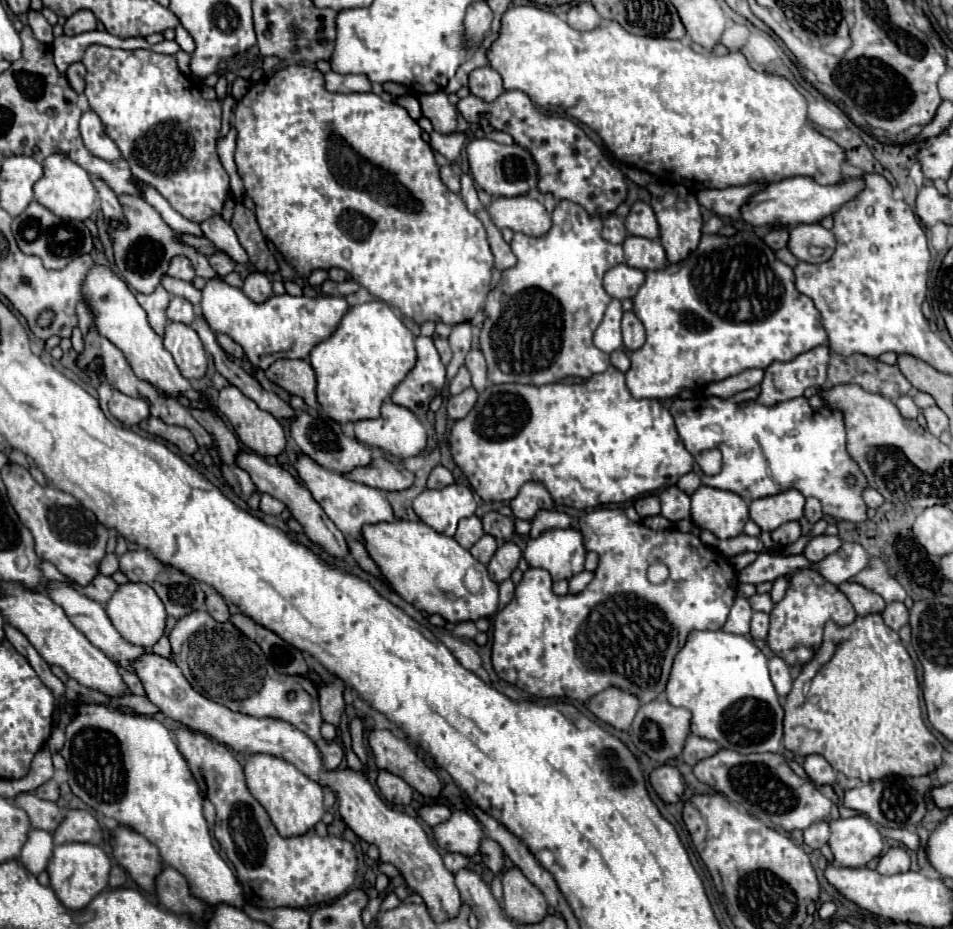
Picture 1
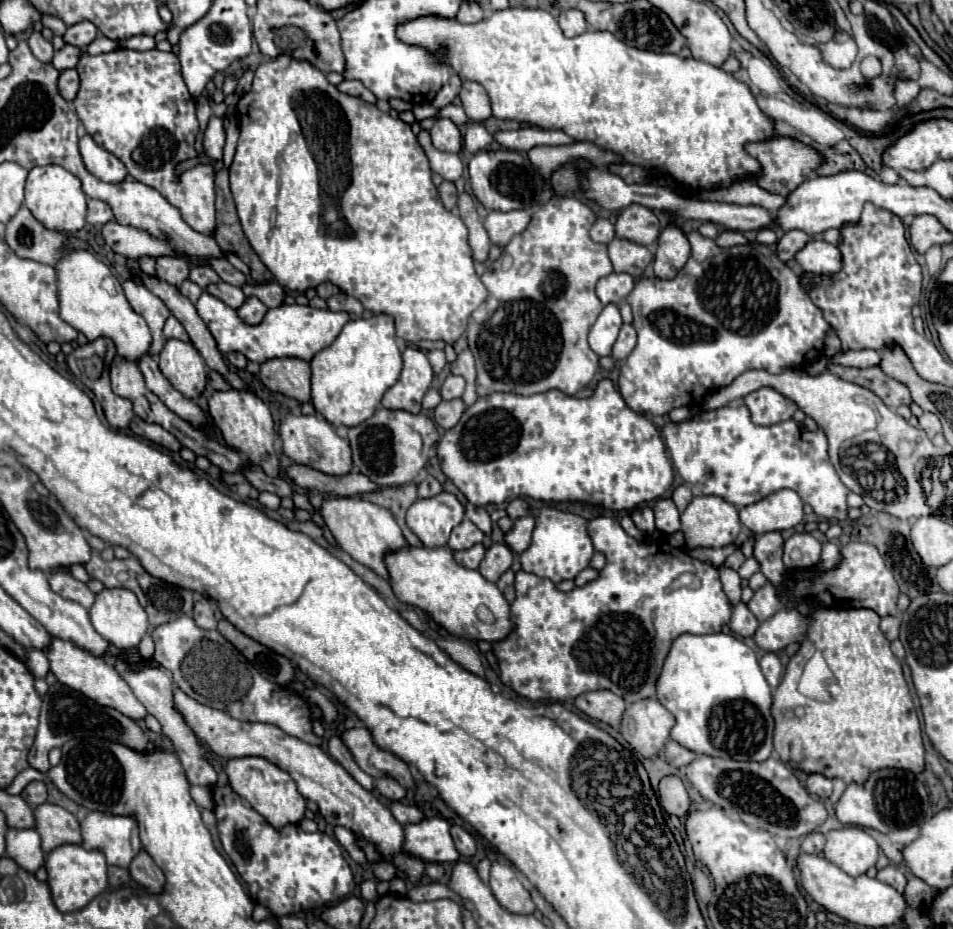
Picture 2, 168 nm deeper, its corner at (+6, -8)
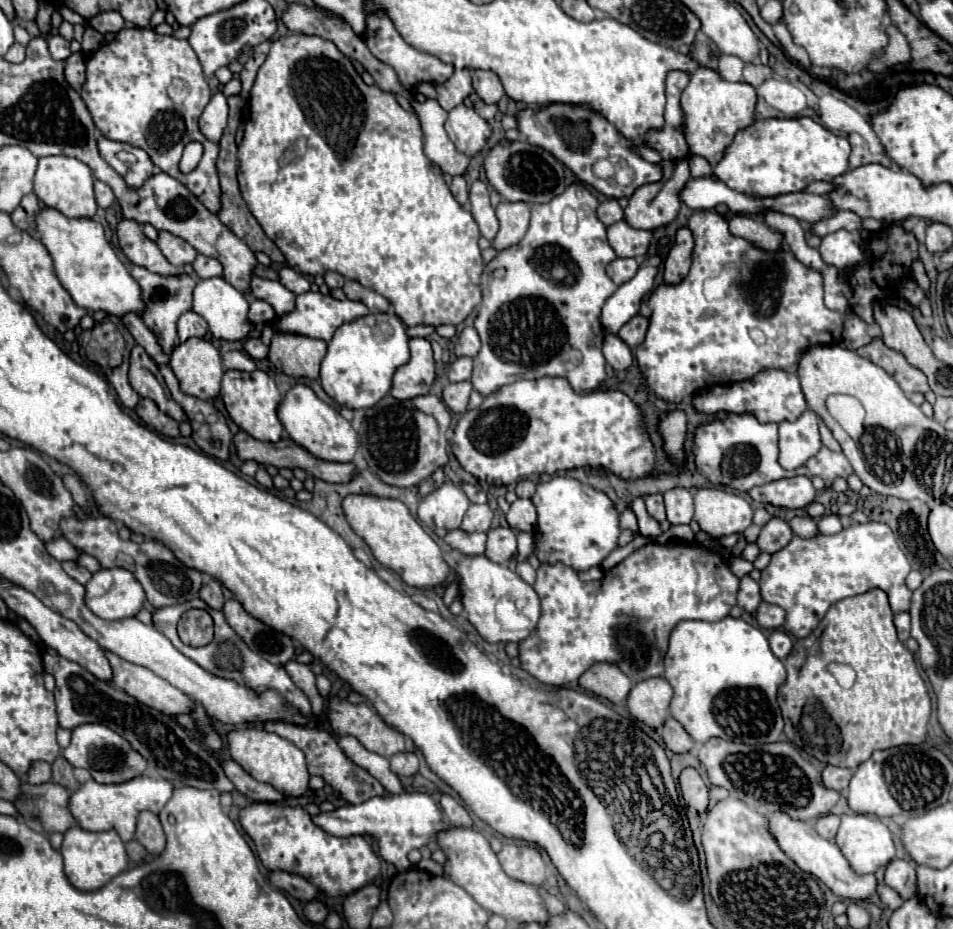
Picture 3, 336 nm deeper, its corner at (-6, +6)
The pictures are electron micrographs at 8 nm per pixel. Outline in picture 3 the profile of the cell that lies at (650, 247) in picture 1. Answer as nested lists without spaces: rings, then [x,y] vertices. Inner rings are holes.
[[[624,220],[608,226],[608,242],[620,258],[642,258],[648,252],[652,232],[630,228]]]

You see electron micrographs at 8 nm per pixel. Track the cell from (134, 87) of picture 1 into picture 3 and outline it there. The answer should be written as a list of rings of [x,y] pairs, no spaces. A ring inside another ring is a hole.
[[[124,28],[112,42],[100,46],[86,60],[82,100],[102,136],[146,150],[162,172],[184,182],[216,214],[220,208],[216,174],[218,144],[208,142],[198,128],[198,118],[210,96],[212,92],[192,46],[186,40],[156,34],[150,28]],[[194,140],[204,146],[204,156],[192,172],[182,174],[178,168],[182,150]]]

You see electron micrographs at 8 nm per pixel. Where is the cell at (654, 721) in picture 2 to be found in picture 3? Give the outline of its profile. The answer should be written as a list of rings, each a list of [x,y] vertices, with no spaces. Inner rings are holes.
[[[656,676],[636,682],[626,698],[626,706],[636,720],[652,728],[658,728],[664,724],[664,718],[668,716],[670,700],[672,700],[672,686],[664,678]]]

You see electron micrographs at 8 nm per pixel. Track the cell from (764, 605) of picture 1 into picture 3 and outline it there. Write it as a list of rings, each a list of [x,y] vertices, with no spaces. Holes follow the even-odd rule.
[[[868,522],[850,524],[832,536],[794,536],[782,550],[772,554],[772,560],[762,570],[758,584],[762,600],[784,608],[784,630],[794,638],[806,638],[834,602],[862,594],[870,588],[884,590],[894,612],[906,612],[912,598],[912,592],[904,584],[908,572],[910,562],[900,550],[890,526]]]

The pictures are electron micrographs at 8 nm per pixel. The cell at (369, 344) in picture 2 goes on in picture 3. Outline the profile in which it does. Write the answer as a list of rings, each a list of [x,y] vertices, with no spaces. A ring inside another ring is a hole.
[[[368,314],[364,318],[358,318],[354,322],[346,322],[342,324],[334,338],[328,342],[328,352],[322,360],[322,368],[320,368],[320,382],[324,392],[334,398],[338,404],[348,406],[348,408],[370,408],[374,406],[380,398],[384,398],[392,386],[392,374],[396,372],[398,366],[406,364],[410,358],[410,350],[408,350],[408,334],[406,334],[406,326],[402,324],[402,320],[396,314]]]

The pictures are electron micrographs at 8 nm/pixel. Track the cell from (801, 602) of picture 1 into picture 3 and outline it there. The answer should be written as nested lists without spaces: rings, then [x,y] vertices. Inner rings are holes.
[[[760,602],[754,616],[756,616],[758,624],[768,630],[782,628],[782,624],[784,624],[784,610],[780,610],[780,606],[770,604],[770,602]]]

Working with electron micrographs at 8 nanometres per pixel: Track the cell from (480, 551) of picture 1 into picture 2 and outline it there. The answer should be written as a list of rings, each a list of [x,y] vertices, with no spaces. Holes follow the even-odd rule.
[[[476,544],[476,546],[468,548],[468,550],[454,552],[454,558],[456,558],[456,562],[458,562],[460,566],[476,570],[476,568],[480,566],[480,562],[482,562],[482,558],[484,558],[484,554],[486,554],[486,548],[484,548],[482,544]]]

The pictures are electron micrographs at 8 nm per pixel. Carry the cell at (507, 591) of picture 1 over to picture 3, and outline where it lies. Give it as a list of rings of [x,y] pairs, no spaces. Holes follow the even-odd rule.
[[[520,562],[516,568],[516,574],[528,584],[534,584],[534,580],[536,580],[536,570],[528,562]]]

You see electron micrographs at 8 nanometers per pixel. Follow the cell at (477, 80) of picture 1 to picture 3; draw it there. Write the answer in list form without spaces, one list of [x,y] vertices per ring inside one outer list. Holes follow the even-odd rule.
[[[472,70],[472,82],[474,82],[474,92],[486,104],[496,104],[504,96],[504,88],[498,76],[490,70]]]

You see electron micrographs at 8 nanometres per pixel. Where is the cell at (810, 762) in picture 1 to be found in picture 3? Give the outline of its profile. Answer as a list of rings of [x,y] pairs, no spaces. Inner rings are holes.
[[[826,766],[822,772],[822,780],[826,788],[832,788],[836,792],[844,792],[848,788],[848,782],[852,778],[852,770],[840,768],[840,766]]]

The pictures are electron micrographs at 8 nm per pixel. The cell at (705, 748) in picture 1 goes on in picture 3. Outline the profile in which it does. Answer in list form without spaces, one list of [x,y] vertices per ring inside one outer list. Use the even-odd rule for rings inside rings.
[[[668,716],[662,726],[662,740],[664,740],[666,748],[670,748],[676,754],[688,752],[694,746],[694,740],[690,738],[690,734],[672,716]]]

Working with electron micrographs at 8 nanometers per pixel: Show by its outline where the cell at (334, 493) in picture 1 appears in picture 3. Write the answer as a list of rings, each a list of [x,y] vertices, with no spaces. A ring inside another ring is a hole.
[[[348,496],[342,506],[352,530],[366,540],[374,558],[382,566],[392,568],[408,586],[428,590],[446,582],[450,566],[446,564],[442,550],[410,516],[408,508],[400,500],[378,496]]]

